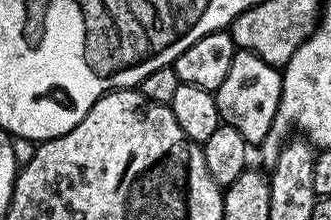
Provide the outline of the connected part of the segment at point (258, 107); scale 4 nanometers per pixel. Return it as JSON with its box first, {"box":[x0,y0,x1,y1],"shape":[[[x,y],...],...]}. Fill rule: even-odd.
{"box":[213,50,282,144],"shape":[[[238,50],[232,60],[232,68],[228,68],[228,76],[224,76],[224,84],[220,84],[213,95],[219,119],[236,128],[247,144],[260,144],[268,136],[280,104],[282,76],[279,67],[269,66],[252,52]]]}

